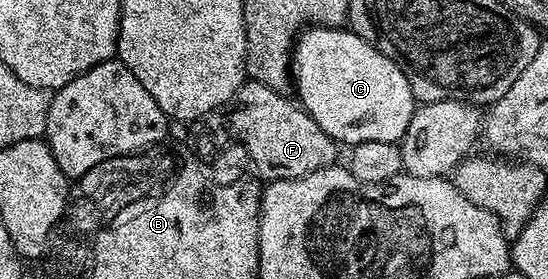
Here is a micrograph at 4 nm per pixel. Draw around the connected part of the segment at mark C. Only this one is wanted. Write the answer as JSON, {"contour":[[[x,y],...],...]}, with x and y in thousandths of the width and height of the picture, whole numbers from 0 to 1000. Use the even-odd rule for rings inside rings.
{"contour":[[[562,97],[544,122],[535,179],[535,305],[542,333],[546,319],[544,373],[560,394],[578,455],[586,455],[586,470],[593,470],[593,484],[600,484],[611,509],[633,527],[675,505],[734,505],[746,455],[746,427],[754,427],[761,387],[746,283],[739,283],[732,240],[712,204],[682,176],[672,147],[626,97]]]}

